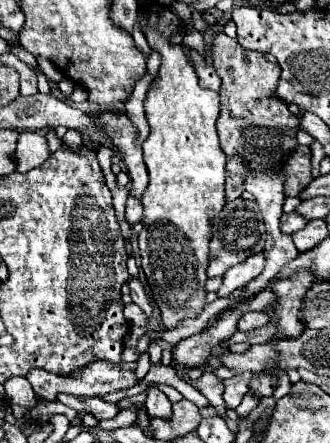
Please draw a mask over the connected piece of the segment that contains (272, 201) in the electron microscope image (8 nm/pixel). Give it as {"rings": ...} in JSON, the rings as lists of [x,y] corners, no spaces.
{"rings":[[[218,34],[216,40],[214,40],[214,46],[212,46],[212,54],[214,54],[214,68],[218,72],[218,76],[222,78],[222,92],[220,92],[220,100],[222,100],[222,106],[220,106],[220,118],[218,118],[218,134],[220,134],[220,146],[224,150],[224,154],[228,156],[234,156],[234,154],[242,154],[244,158],[248,158],[248,178],[246,178],[246,190],[250,194],[254,194],[256,202],[258,202],[258,208],[264,216],[264,224],[266,224],[266,246],[264,246],[264,258],[266,258],[266,266],[264,266],[264,272],[254,278],[238,298],[234,298],[228,308],[234,310],[238,308],[246,298],[254,298],[256,294],[260,294],[262,290],[268,288],[270,280],[274,280],[280,272],[280,268],[284,264],[288,264],[290,260],[294,260],[298,256],[298,250],[292,242],[290,236],[282,234],[280,232],[280,216],[282,216],[282,202],[284,202],[284,190],[282,190],[282,176],[278,174],[280,170],[280,160],[290,154],[290,150],[294,150],[298,146],[296,142],[296,132],[298,132],[298,118],[290,114],[288,106],[282,104],[282,100],[274,98],[274,90],[278,86],[278,78],[280,78],[280,66],[278,64],[272,64],[264,58],[264,54],[260,52],[252,52],[252,50],[246,50],[238,44],[238,40],[234,38],[228,38],[226,34]]]}

